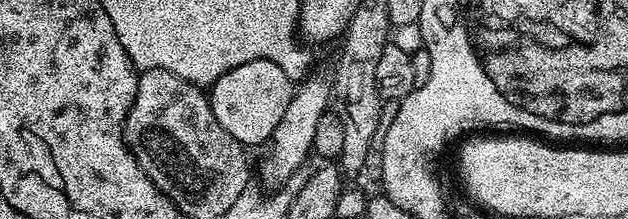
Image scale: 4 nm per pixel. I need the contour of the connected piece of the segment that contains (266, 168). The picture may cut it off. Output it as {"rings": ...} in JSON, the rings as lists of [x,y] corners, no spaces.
{"rings":[[[307,75],[293,89],[293,96],[288,102],[288,108],[284,112],[283,118],[275,128],[274,135],[268,141],[270,156],[262,162],[262,180],[272,189],[281,187],[286,179],[301,166],[312,152],[312,137],[316,131],[316,122],[331,107],[332,104],[332,84],[329,79],[322,76]]]}

